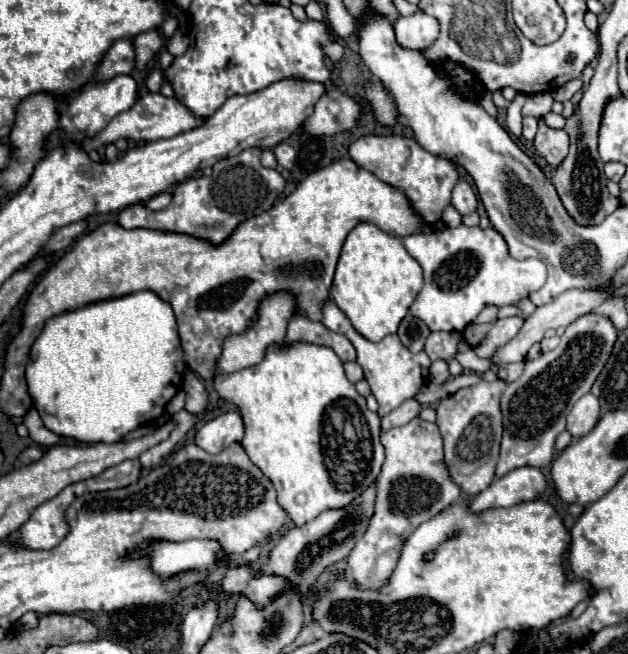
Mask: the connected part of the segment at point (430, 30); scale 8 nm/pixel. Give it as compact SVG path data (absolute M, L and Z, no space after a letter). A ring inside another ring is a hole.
M416 11L410 17L398 17L394 21L396 39L408 49L426 49L438 37L438 21L424 11Z

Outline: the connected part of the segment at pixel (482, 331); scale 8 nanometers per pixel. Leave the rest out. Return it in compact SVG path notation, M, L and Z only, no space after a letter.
M468 325L466 329L464 329L464 339L470 343L470 345L476 345L476 343L480 343L482 339L484 339L484 335L486 335L486 331L490 329L490 325Z

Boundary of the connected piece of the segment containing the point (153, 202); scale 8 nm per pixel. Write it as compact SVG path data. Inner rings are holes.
M160 193L160 195L152 197L152 199L146 203L146 207L148 207L148 209L152 209L152 211L162 211L162 209L166 209L166 207L168 207L170 199L172 199L172 195L170 195L170 193Z

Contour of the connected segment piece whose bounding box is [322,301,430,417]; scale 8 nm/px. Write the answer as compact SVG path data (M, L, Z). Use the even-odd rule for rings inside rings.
M328 301L324 307L322 307L322 323L334 331L334 333L342 333L350 339L350 343L356 347L358 351L358 363L362 365L364 369L364 377L376 397L376 401L380 403L380 409L378 409L378 415L384 417L386 413L390 413L392 409L396 409L402 401L414 397L414 393L428 381L428 369L430 369L430 359L424 351L420 353L410 353L398 339L398 335L388 335L384 337L382 341L378 343L372 343L368 339L364 339L350 323L350 319L338 309L338 305L334 301Z

